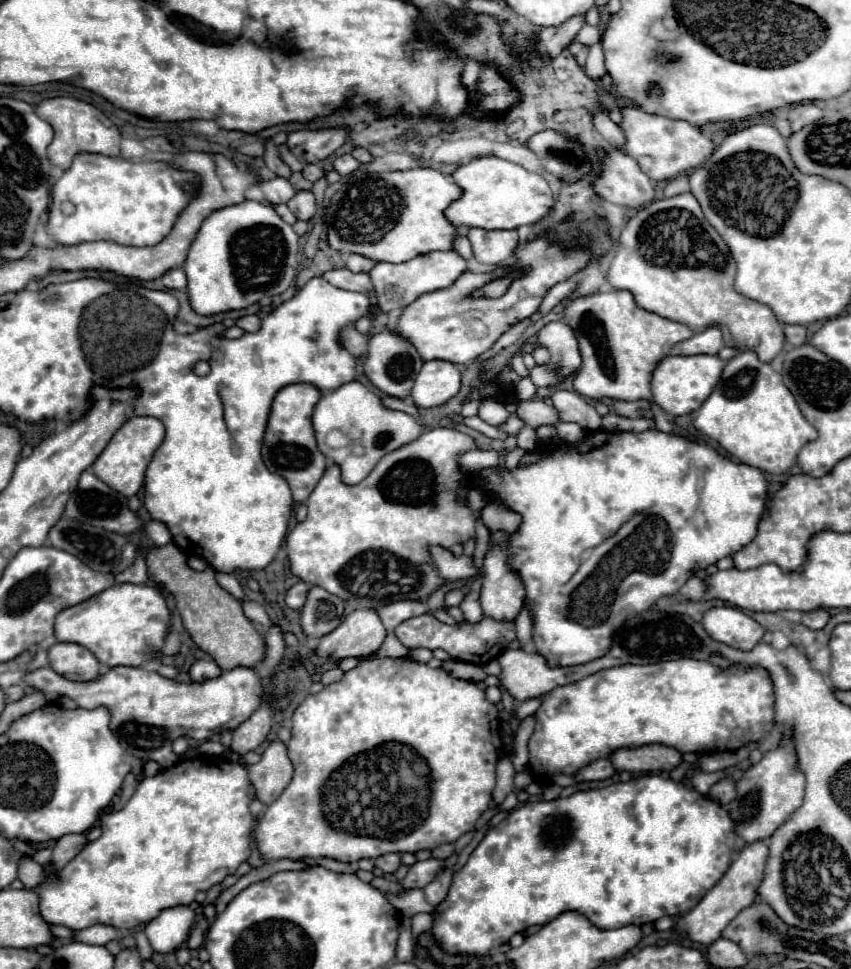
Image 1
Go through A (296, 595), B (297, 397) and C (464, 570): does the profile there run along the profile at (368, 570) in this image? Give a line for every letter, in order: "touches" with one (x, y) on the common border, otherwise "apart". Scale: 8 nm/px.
A: touches (303, 581)
B: touches (316, 484)
C: touches (435, 561)

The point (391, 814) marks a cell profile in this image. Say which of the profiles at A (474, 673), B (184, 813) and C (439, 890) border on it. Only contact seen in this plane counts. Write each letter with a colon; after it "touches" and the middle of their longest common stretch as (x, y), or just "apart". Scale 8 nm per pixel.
A: touches (457, 677)
B: touches (252, 834)
C: apart

